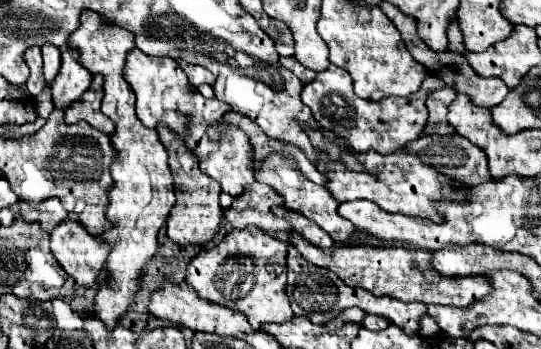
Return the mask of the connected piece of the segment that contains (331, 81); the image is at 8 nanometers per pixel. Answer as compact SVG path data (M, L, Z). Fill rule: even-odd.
M329 65L325 71L317 73L317 79L313 83L307 83L301 93L301 101L313 111L315 121L333 133L339 133L339 137L349 139L349 147L357 153L367 153L369 149L377 153L393 153L395 149L407 145L409 141L415 141L425 127L427 121L427 95L433 93L433 89L445 87L445 81L439 81L439 77L427 75L427 79L421 83L421 89L417 93L411 93L409 97L387 97L385 101L369 101L355 97L351 77L345 69L337 65Z

